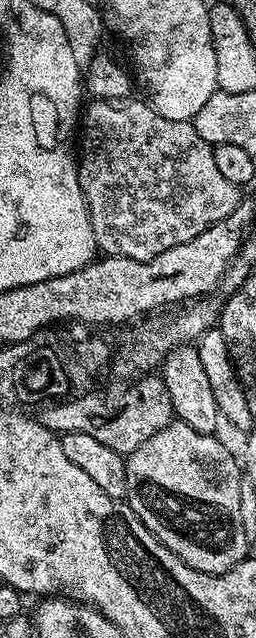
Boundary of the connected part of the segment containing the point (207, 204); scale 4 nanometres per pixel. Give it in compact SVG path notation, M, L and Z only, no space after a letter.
M94 99L92 103L93 105L90 108L88 105L84 109L79 120L77 173L79 174L79 186L83 190L83 198L89 207L89 217L95 234L95 242L104 255L126 256L132 260L150 260L159 254L163 254L163 250L171 250L171 246L183 246L183 242L191 242L191 238L203 234L203 230L207 230L215 222L227 218L231 214L231 210L235 210L235 206L239 203L238 185L227 182L227 178L223 178L223 174L219 174L219 170L215 166L213 145L203 138L199 138L199 130L195 130L192 122L163 118L163 114L159 114L145 102L142 102L142 104L125 104L129 102L116 104L108 100Z

